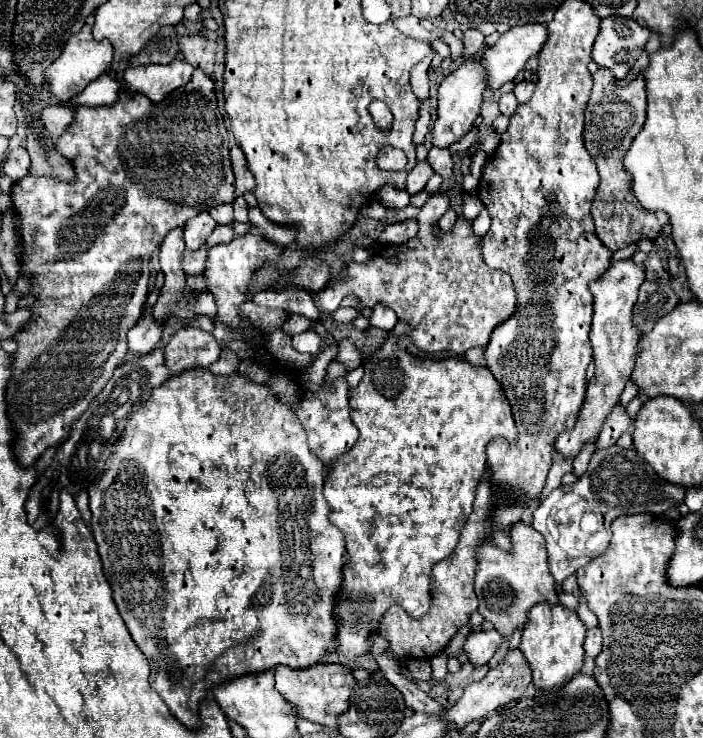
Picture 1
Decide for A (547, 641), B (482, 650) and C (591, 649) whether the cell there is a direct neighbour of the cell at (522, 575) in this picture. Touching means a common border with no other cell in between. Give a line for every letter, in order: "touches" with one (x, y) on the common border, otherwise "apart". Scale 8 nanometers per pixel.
A: touches (535, 605)
B: touches (499, 632)
C: apart

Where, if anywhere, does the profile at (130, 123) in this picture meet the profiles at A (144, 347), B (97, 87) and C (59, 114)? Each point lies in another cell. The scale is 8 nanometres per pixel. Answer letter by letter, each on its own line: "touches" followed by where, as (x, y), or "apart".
A: touches (129, 329)
B: touches (98, 104)
C: touches (69, 125)

